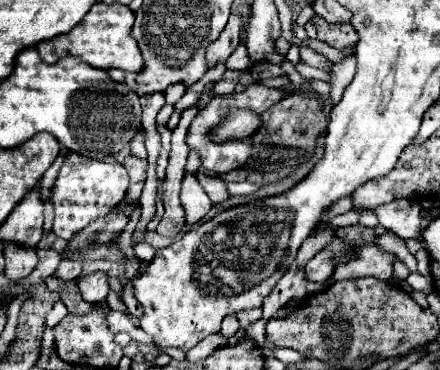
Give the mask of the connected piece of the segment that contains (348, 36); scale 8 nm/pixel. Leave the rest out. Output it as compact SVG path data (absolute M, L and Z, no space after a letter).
M314 17L314 21L318 27L318 39L328 43L330 47L346 49L358 43L358 33L350 23L326 23L320 21L320 17Z

